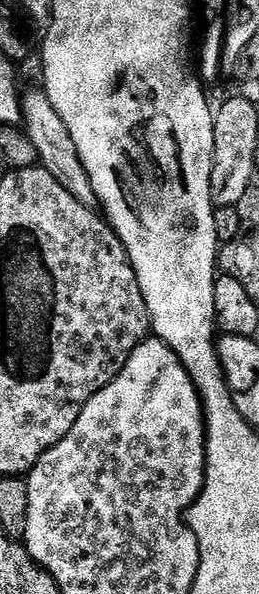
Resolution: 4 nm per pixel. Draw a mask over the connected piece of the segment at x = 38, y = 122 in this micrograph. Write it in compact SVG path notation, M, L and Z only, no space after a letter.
M38 89L31 90L28 94L26 91L22 95L23 120L21 123L22 129L27 129L27 138L31 141L36 156L39 157L36 158L38 165L42 166L45 172L49 172L49 176L53 176L53 180L57 180L57 184L61 184L65 192L77 196L81 204L94 207L95 193L93 184L89 184L92 171L87 167L88 163L84 158L77 156L77 144L73 144L73 136L69 136L69 128L65 128L65 120L61 120L57 108L53 108L46 89Z

